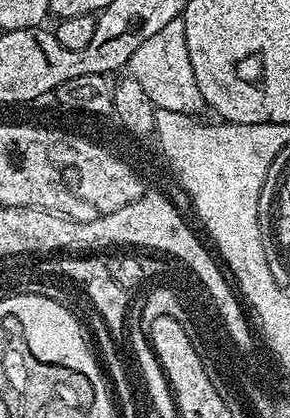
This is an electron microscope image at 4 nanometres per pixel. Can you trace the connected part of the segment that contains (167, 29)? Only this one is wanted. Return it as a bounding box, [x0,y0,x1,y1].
[129,20,205,118]

